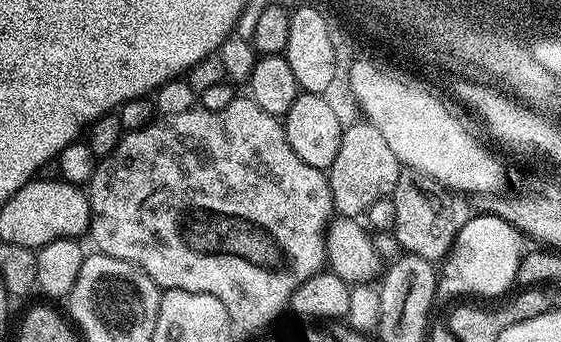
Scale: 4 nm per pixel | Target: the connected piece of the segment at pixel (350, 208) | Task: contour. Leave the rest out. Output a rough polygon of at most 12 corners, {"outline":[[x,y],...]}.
{"outline":[[360,120],[326,171],[334,213],[391,197],[401,163]]}

